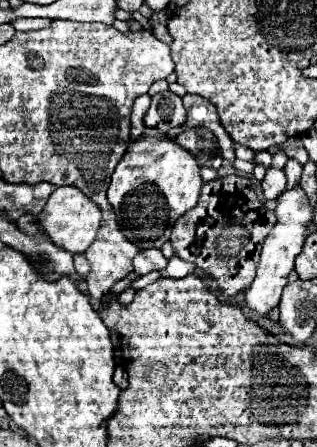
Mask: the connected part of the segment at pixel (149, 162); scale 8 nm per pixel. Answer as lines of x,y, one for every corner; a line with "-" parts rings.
148,129
146,133
144,139
128,145
108,187
108,201
114,207
118,225
122,225
124,237
140,249
160,247
170,237
176,219
198,203
204,185
194,155
178,149
176,141
166,139
162,133

